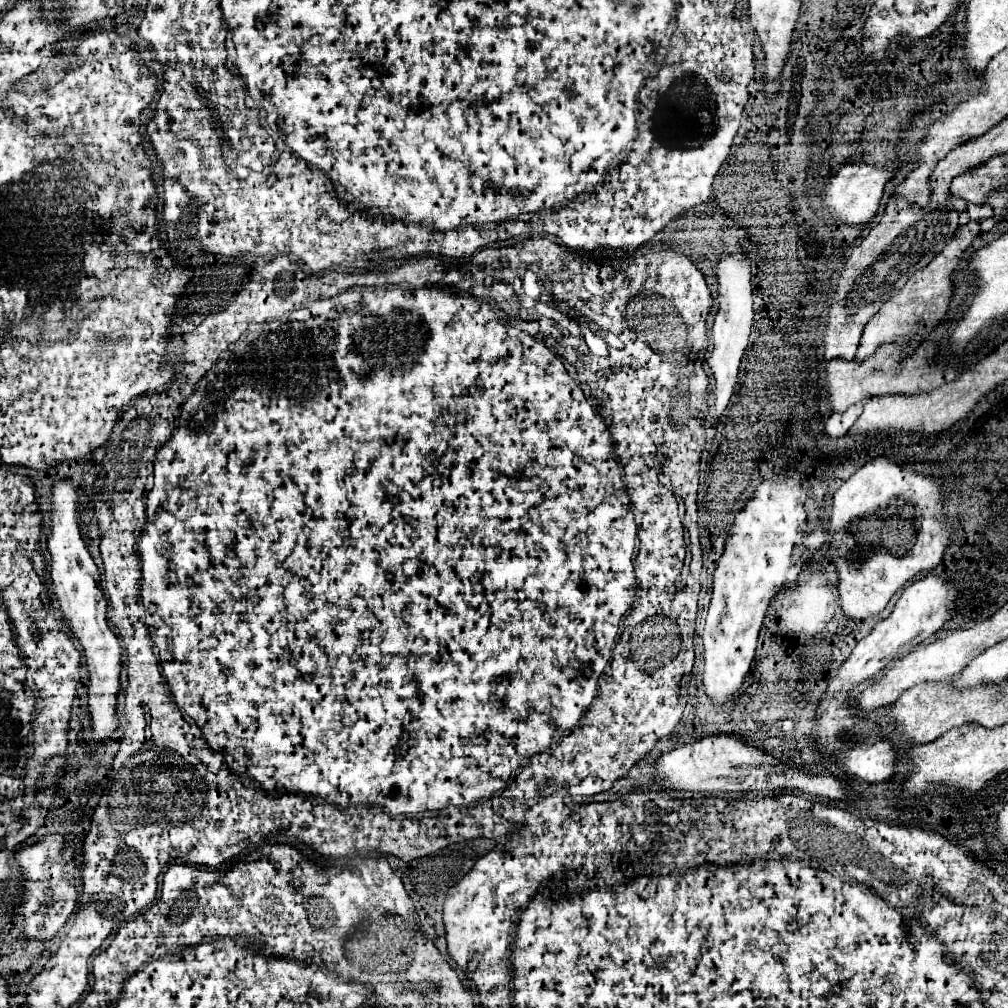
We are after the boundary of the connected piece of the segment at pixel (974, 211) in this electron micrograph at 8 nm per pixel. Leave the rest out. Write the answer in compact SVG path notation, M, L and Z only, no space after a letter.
M969 203L967 207L969 217L971 220L981 221L987 218L993 218L993 209L990 205L985 204L984 206L974 205Z

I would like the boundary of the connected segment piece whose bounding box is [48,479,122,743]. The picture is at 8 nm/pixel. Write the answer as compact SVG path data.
M68 479L54 481L50 491L50 501L54 507L52 527L48 537L48 551L52 555L52 585L58 597L60 619L66 623L68 631L80 641L86 667L90 673L88 679L88 711L90 711L90 727L92 739L96 743L106 743L112 739L118 729L116 715L116 697L120 691L120 665L122 665L122 647L118 645L116 635L108 627L106 621L106 599L100 587L100 571L90 557L84 539L80 537L78 517L76 517L76 499L78 493L70 485Z

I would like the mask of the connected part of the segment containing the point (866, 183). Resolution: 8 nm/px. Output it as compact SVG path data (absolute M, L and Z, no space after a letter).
M854 163L854 165L844 165L828 183L826 195L822 197L822 205L832 213L834 219L842 223L868 223L876 213L878 205L884 193L884 185L894 179L898 173L896 167L886 167L886 165L866 165L866 163Z

